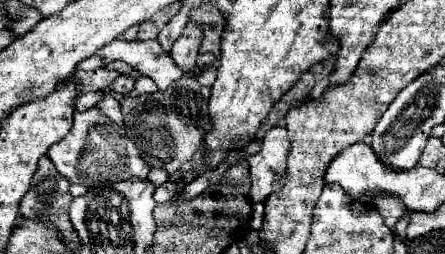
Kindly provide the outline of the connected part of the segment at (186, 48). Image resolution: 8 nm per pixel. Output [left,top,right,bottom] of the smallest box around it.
[171,18,203,70]

